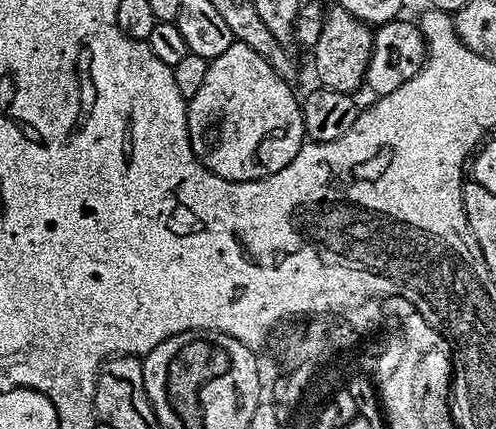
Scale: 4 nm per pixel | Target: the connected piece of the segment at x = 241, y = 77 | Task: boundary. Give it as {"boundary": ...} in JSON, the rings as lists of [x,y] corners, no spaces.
{"boundary":[[[233,41],[221,57],[208,62],[205,82],[187,104],[187,128],[195,160],[229,181],[264,179],[277,169],[285,169],[305,142],[301,99],[291,88],[265,57]]]}

